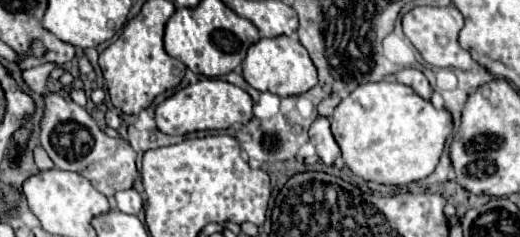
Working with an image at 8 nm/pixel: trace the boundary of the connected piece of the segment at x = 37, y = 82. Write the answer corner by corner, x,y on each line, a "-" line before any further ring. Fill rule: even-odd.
43,63
43,65
21,71
27,87
33,93
43,95
45,111
43,111
43,119
41,119
41,131
39,131
41,145
57,169
75,171
75,173
87,177
111,201
111,207
115,209
115,193
123,191
123,189
131,189
139,175
137,165
135,165
135,151
131,149
131,145
125,139
107,137
83,107
79,107
65,95
51,93
47,89
47,85
45,85
47,77
55,67
57,67
55,63

